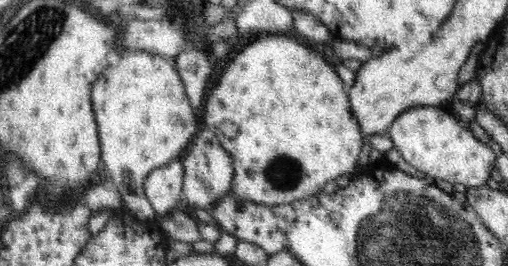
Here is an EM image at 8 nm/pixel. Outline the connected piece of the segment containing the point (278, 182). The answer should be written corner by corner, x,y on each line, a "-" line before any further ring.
269,34
251,42
226,65
222,75
217,79
217,85
207,93
202,110
201,118
205,127
215,133
220,144
233,160
234,176
230,191
236,199
246,199
252,201
252,203
273,207
273,205
283,205
283,203
287,204
295,200
304,201
309,199
309,197
320,193
325,187
325,183
337,179
342,174
349,175
351,178
355,177
359,155
362,153
364,135
361,132
359,121
357,121
351,109
349,93
343,88
343,82
338,73
325,61
320,48
300,37
286,34

